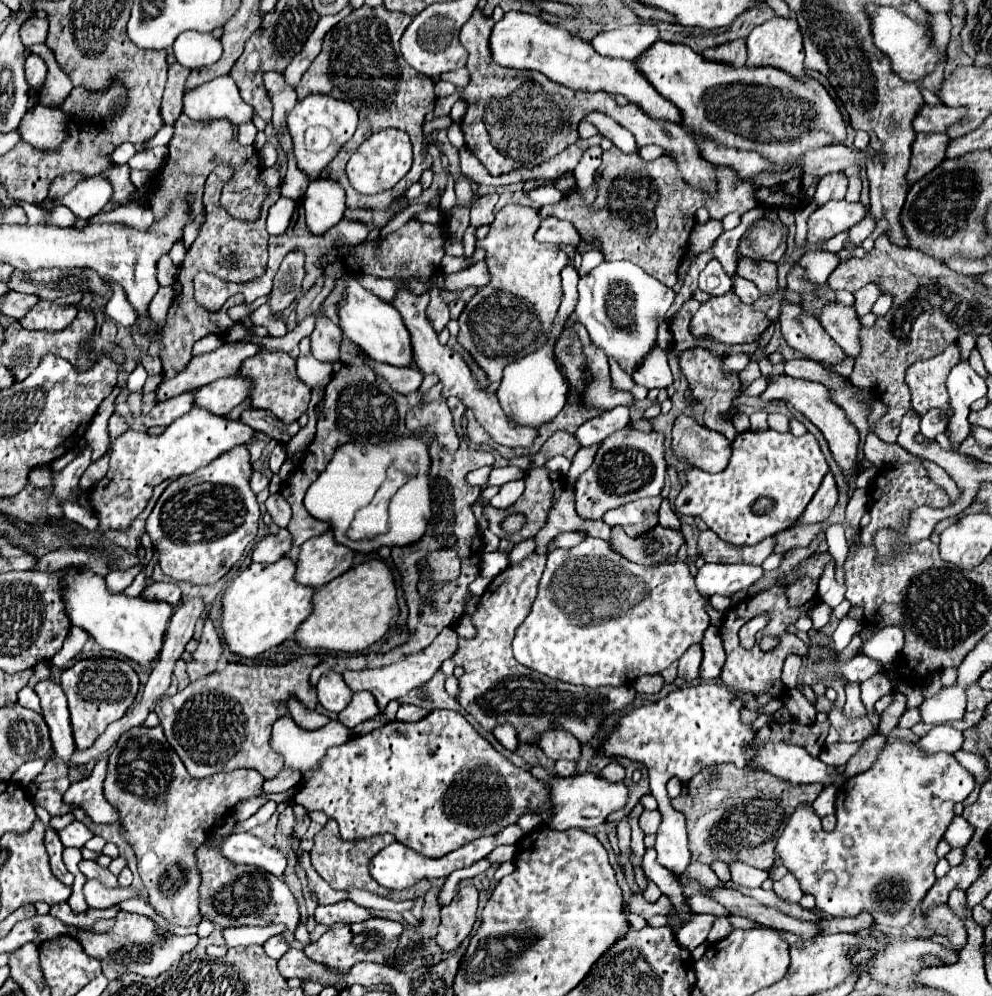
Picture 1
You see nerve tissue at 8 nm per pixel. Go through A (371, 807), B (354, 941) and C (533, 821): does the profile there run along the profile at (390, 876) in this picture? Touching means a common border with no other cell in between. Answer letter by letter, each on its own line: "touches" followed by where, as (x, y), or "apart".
A: touches (455, 849)
B: apart
C: touches (521, 828)

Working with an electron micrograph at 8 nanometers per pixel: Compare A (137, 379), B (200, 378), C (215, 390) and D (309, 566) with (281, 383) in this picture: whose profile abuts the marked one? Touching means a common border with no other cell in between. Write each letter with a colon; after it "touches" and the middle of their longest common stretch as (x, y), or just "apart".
A: apart
B: touches (245, 360)
C: touches (249, 380)
D: apart

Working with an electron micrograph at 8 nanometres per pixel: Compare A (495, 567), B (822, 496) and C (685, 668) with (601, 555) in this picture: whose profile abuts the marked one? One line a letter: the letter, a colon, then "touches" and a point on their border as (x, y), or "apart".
A: apart
B: apart
C: touches (687, 649)

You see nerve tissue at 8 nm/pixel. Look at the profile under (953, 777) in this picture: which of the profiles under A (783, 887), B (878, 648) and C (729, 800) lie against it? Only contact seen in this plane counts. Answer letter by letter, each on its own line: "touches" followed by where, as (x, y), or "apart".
A: touches (797, 881)
B: apart
C: touches (786, 824)

